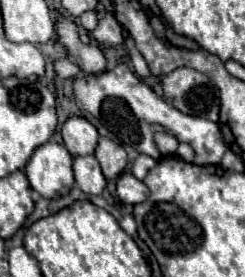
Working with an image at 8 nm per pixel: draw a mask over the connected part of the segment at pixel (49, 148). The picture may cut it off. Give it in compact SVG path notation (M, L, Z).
M50 140L38 146L26 164L26 176L42 198L60 198L74 186L72 154L58 142Z

